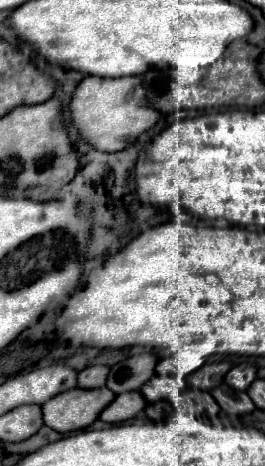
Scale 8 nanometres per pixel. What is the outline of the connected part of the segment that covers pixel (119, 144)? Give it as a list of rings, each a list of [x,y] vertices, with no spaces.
[[[86,76],[74,92],[70,112],[72,112],[72,122],[80,130],[80,134],[96,150],[104,150],[104,152],[124,150],[126,148],[124,144],[134,142],[140,134],[150,130],[160,120],[160,114],[156,110],[148,110],[144,106],[144,88],[140,98],[138,76],[126,76],[126,78]]]

